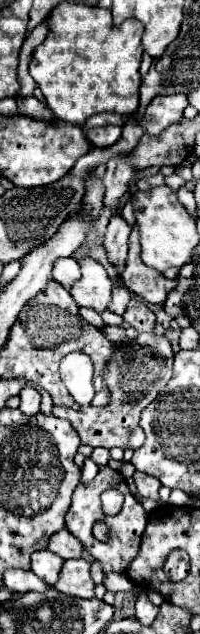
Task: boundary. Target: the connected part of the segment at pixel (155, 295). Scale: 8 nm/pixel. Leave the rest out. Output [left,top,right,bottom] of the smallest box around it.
[119,223,177,305]

